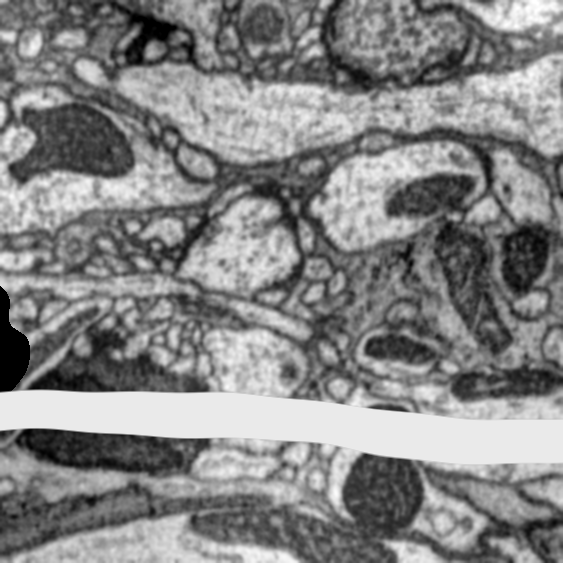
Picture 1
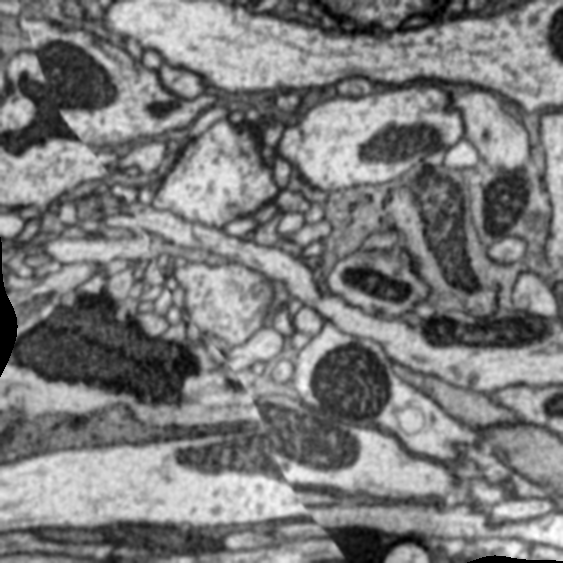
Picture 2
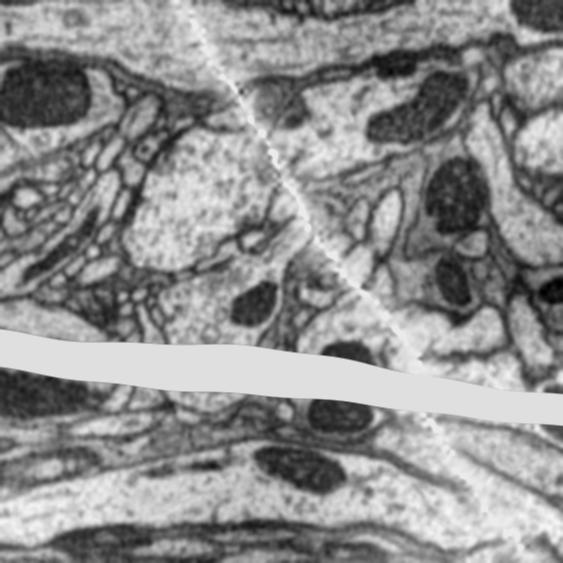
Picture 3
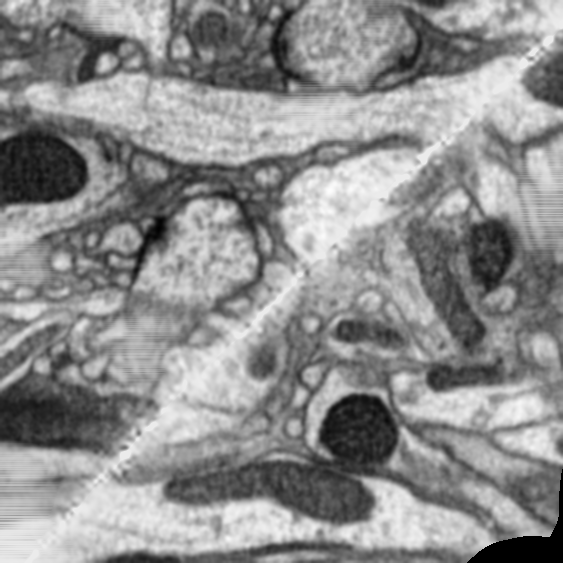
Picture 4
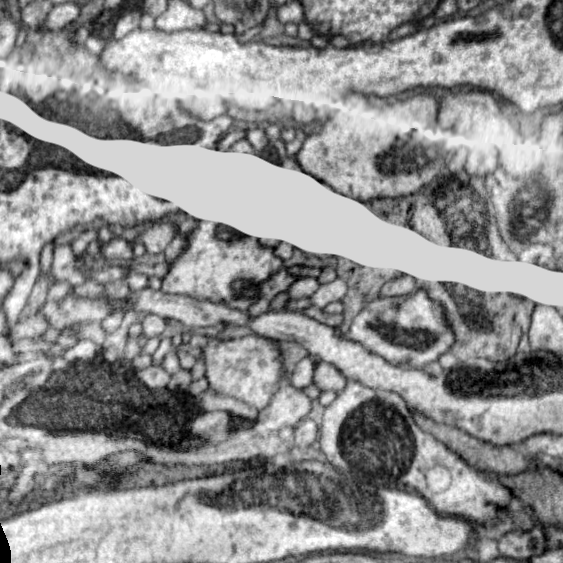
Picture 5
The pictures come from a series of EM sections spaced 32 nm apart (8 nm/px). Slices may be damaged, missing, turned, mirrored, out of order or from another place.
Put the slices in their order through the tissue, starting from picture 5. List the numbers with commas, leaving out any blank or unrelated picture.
5, 2, 1, 4, 3

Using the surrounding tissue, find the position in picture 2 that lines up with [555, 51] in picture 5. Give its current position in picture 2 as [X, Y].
[559, 61]

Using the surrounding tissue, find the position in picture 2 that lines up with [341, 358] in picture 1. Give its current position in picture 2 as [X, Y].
[312, 287]

